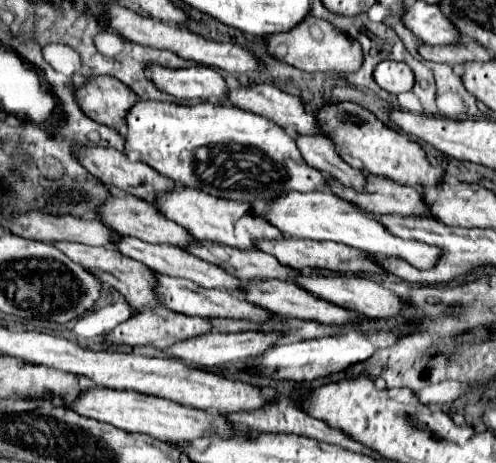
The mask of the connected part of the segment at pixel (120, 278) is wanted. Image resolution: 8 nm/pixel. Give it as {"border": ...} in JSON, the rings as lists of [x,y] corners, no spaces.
{"border":[[[57,241],[53,245],[59,251],[63,251],[71,261],[79,263],[85,271],[89,271],[97,281],[117,289],[135,309],[143,309],[147,305],[155,305],[157,303],[157,295],[153,291],[153,273],[143,263],[127,259],[125,255],[117,253],[117,249],[89,247],[89,245],[81,245],[81,243],[69,243],[69,241]]]}

